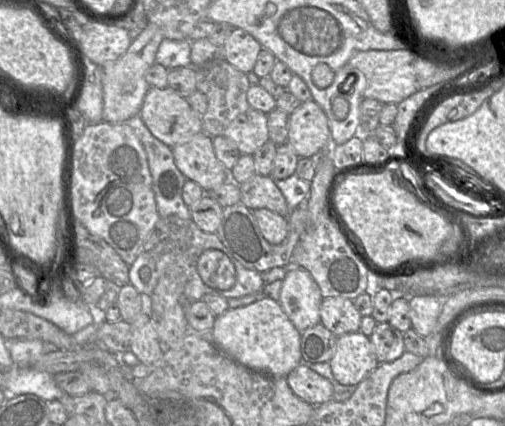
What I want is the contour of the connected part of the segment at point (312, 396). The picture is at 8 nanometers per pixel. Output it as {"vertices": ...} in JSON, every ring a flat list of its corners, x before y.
{"vertices":[[300,363,286,375,293,393,312,406,318,406,332,398,332,383,313,371,308,365]]}

